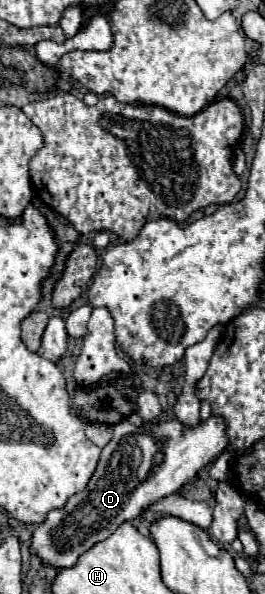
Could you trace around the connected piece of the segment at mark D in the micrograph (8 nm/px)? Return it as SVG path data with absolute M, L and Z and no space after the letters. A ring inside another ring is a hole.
M210 417L196 429L188 429L176 419L144 423L142 429L130 421L114 425L112 439L102 449L100 463L86 491L76 493L62 509L48 513L32 535L32 551L46 567L74 567L82 553L108 539L118 525L140 517L156 501L180 491L186 481L224 451L226 443L224 421L218 417Z

